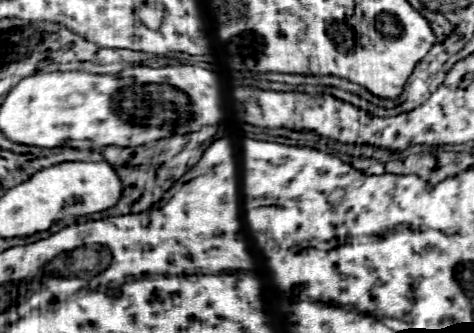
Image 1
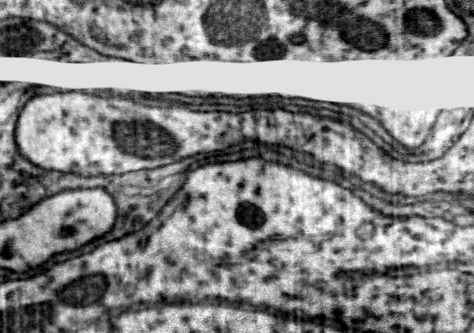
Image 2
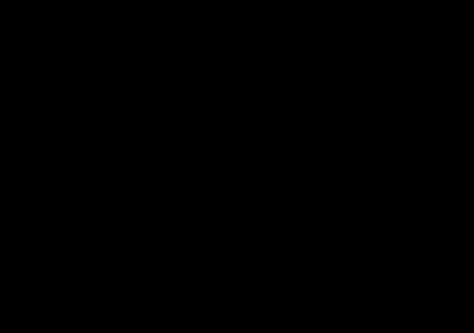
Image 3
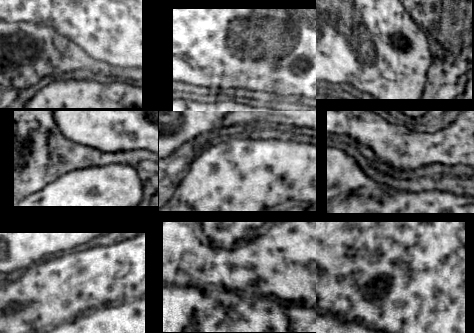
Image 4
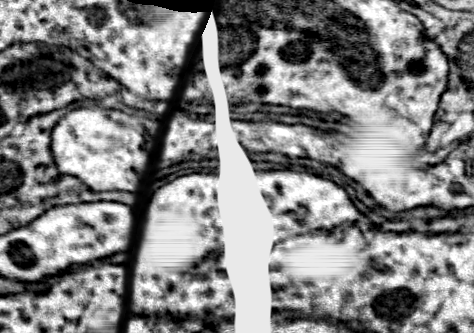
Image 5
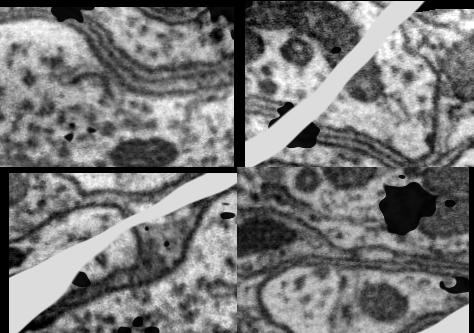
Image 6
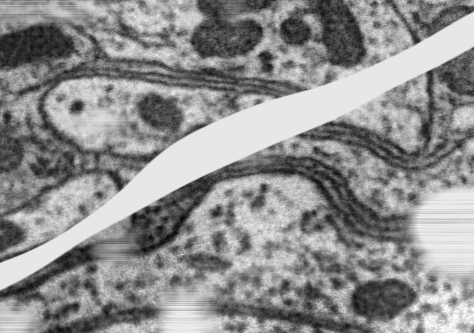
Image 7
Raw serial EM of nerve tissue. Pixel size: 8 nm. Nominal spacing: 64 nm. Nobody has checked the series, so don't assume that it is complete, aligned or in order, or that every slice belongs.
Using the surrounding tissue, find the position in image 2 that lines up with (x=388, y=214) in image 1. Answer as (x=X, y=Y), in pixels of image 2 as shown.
(x=424, y=248)

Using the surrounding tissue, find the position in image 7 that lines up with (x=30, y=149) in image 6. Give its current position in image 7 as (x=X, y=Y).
(x=274, y=296)

